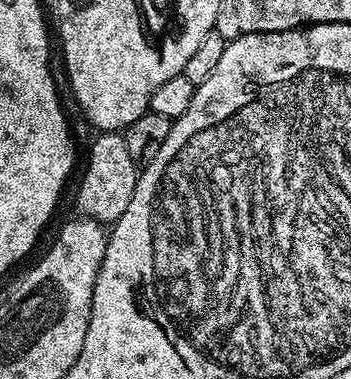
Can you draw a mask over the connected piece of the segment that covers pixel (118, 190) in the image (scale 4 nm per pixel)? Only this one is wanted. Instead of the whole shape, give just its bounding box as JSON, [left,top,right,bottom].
[78,132,140,226]

